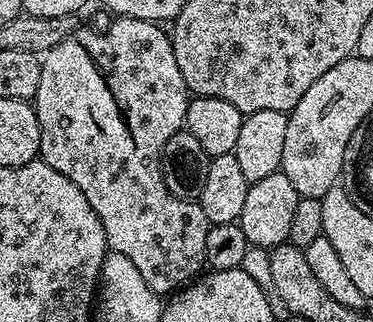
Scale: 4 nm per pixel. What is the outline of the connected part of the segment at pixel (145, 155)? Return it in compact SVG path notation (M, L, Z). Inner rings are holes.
M116 17L113 18L107 31L103 33L97 33L91 29L73 31L58 45L54 45L54 49L44 52L40 64L42 77L38 77L38 93L34 100L34 106L40 130L39 158L46 165L50 165L50 169L62 173L62 177L70 177L70 181L74 181L74 185L78 185L78 189L82 189L82 193L86 193L86 201L90 201L90 209L94 209L94 213L98 213L98 217L102 221L102 229L106 233L109 248L122 253L122 257L128 258L138 269L138 273L142 273L146 285L150 285L150 289L154 289L156 295L168 297L201 274L202 268L205 266L206 233L210 224L206 213L202 213L199 202L174 197L174 193L170 193L170 189L166 189L166 181L162 181L160 154L166 141L170 141L170 137L174 137L174 133L184 127L190 92L186 81L182 81L182 73L178 70L178 61L174 61L174 49L169 32L165 28L163 31L160 27L163 26L159 22L150 19Z

